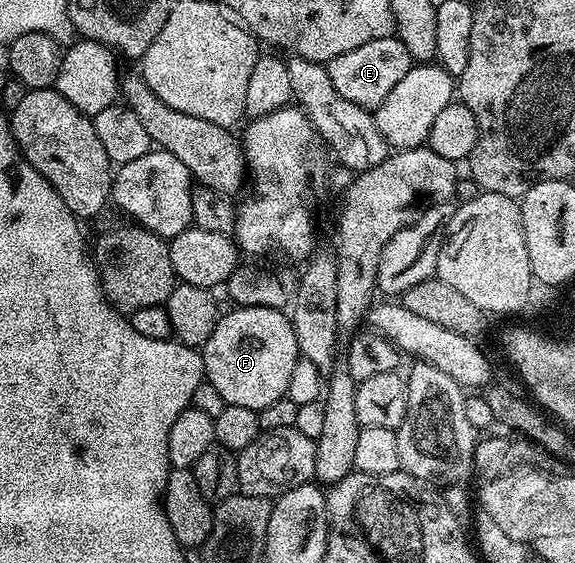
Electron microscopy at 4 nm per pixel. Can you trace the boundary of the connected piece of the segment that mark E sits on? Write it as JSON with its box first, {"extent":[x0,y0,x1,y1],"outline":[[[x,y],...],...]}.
{"extent":[328,35,411,107],"outline":[[[397,35],[372,39],[372,43],[364,43],[364,47],[356,47],[356,51],[344,51],[344,55],[336,55],[336,59],[328,63],[332,87],[336,87],[336,91],[344,95],[344,99],[367,107],[382,105],[396,83],[400,83],[400,79],[408,75],[411,67],[408,47],[404,47]]]}

